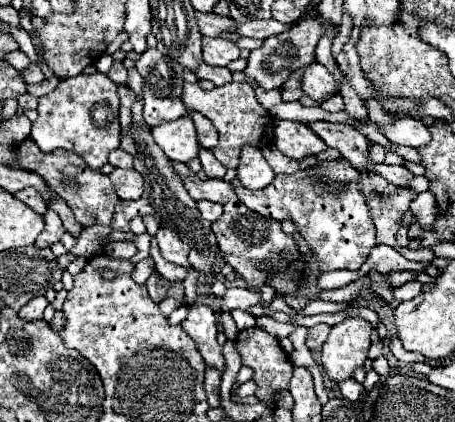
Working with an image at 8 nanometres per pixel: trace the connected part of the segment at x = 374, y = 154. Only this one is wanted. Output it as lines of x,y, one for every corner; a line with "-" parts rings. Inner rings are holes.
373,144
370,146
370,163
372,166
384,162
386,153
390,152
390,148
385,148
379,144

